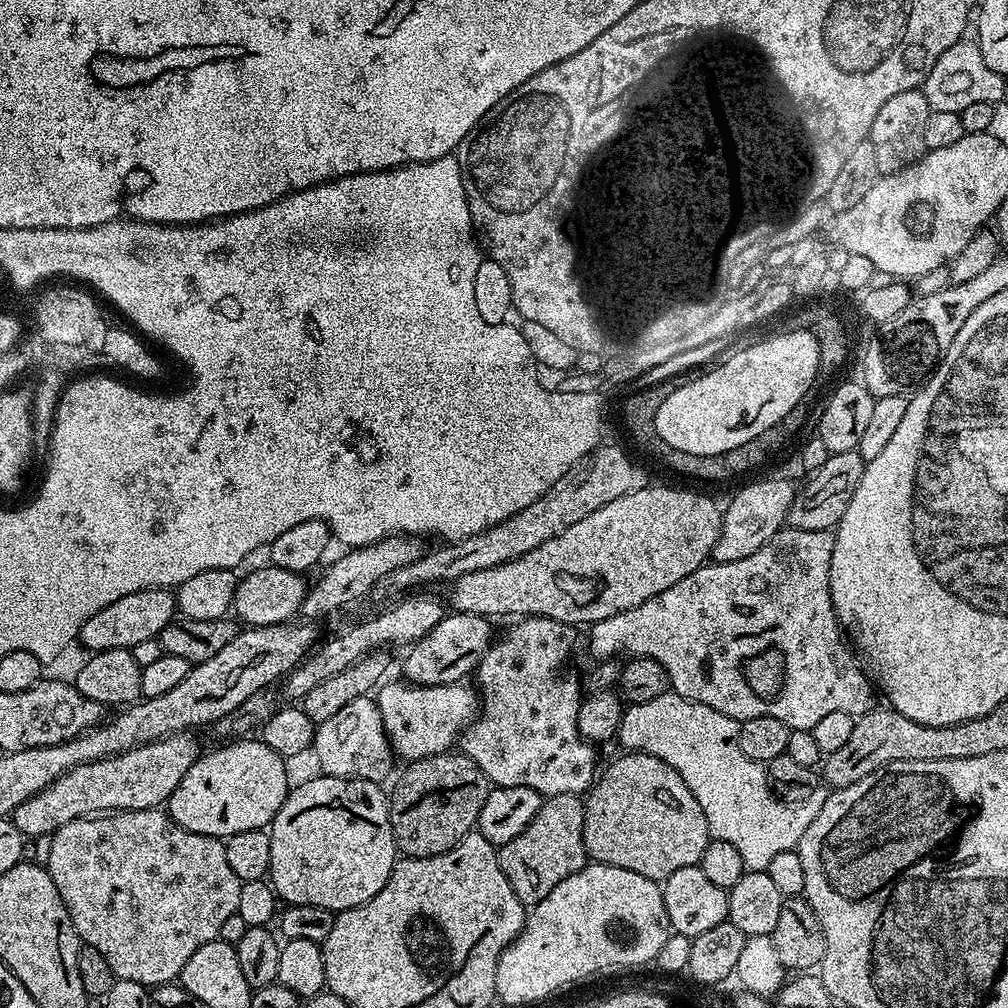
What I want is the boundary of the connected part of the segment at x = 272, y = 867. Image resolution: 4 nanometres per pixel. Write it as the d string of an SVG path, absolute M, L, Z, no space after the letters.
M316 774L313 780L308 780L305 784L298 785L297 788L295 785L289 791L287 798L282 802L282 806L278 810L278 814L272 819L270 831L268 832L270 860L267 875L270 877L272 889L274 889L277 897L285 905L322 906L331 912L345 912L348 908L353 908L370 898L374 898L374 894L378 894L378 890L382 890L382 886L386 886L386 882L392 873L392 867L395 866L398 859L398 849L396 847L396 839L392 833L390 796L385 789L383 792L380 788L383 787L375 780L347 780L337 776Z

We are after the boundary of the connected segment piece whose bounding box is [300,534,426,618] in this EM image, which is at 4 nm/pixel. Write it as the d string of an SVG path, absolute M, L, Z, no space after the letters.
M393 534L384 536L378 542L367 544L361 548L345 551L345 556L340 556L320 577L311 581L309 590L304 595L300 612L305 617L324 616L327 612L334 612L346 604L352 604L360 599L370 588L374 587L376 580L388 578L392 572L410 566L426 551L425 541L418 536L407 534Z

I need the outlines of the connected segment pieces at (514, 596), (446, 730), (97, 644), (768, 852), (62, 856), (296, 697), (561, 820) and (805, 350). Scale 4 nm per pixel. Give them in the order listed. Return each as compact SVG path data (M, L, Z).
M660 484L639 488L606 502L594 514L586 514L582 522L562 530L550 542L542 542L534 550L514 558L502 566L490 566L490 570L474 570L474 574L462 574L462 578L447 585L448 600L452 612L469 612L475 616L497 618L509 612L512 618L545 616L563 624L591 626L602 618L614 618L622 610L630 610L662 590L670 590L674 582L682 582L686 574L694 574L709 563L714 542L722 526L722 508L708 496L691 492L688 488L667 488Z
M397 678L393 684L384 682L379 685L374 699L378 710L382 714L384 729L388 741L392 743L393 753L400 756L404 762L421 760L427 756L437 756L440 752L447 752L457 743L458 737L478 715L478 692L475 687L467 688L464 682L458 684L443 684L442 686L422 686L410 684Z
M147 588L134 594L126 594L126 598L118 598L118 602L110 602L106 610L98 610L94 618L90 618L82 626L78 640L88 647L89 653L102 650L126 648L131 650L138 642L155 640L167 624L173 623L177 615L175 595L167 588Z
M669 690L645 704L628 704L618 740L625 744L625 749L645 752L674 766L682 782L690 786L690 794L698 798L709 833L735 846L738 854L742 854L745 869L767 870L778 854L791 852L799 845L806 826L814 822L818 810L826 803L828 792L817 792L814 802L807 804L785 804L777 800L768 784L765 765L742 754L739 733L739 720Z
M160 808L83 816L74 822L66 822L66 826L52 833L48 841L46 859L48 859L46 861L48 873L70 914L70 922L74 922L74 930L84 944L94 946L98 954L106 957L106 963L110 966L110 970L114 970L117 980L129 980L145 986L173 983L186 966L186 962L190 962L190 954L194 954L198 946L206 946L206 942L217 939L222 930L222 922L226 922L226 918L230 918L230 914L234 914L238 906L242 881L230 868L225 841L219 836L194 834L178 826L178 822L174 822L167 811Z
M414 594L405 595L403 597L405 600L398 601L393 608L388 608L385 612L362 621L361 624L352 624L341 636L336 636L333 640L326 641L324 645L321 643L315 647L307 658L301 660L287 676L283 677L279 688L281 687L281 694L288 699L285 701L303 701L304 696L310 694L314 686L318 686L318 682L326 682L326 678L334 678L334 674L342 674L367 652L387 649L389 647L387 644L411 646L417 644L430 630L434 630L436 623L446 615L445 605L443 603L440 605L432 596L412 595Z
M563 792L545 799L538 814L530 818L530 826L518 838L499 845L502 874L506 874L510 886L514 886L514 894L518 894L524 905L542 902L562 878L570 878L570 874L584 868L589 855L582 838L583 829L584 800L577 793Z
M800 328L797 332L780 332L765 340L757 339L746 350L721 361L717 368L710 369L705 376L697 380L685 379L658 406L655 431L662 442L674 450L682 450L686 454L722 454L726 450L734 450L734 446L742 446L742 442L750 442L750 438L762 434L762 430L770 430L774 422L786 418L799 400L814 388L814 382L818 380L819 344L815 331L808 329L807 332Z

